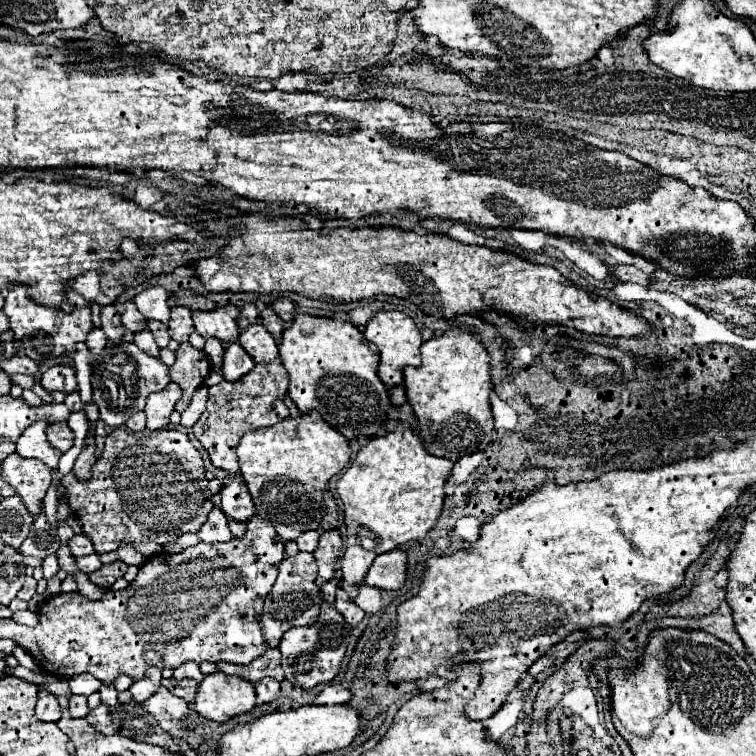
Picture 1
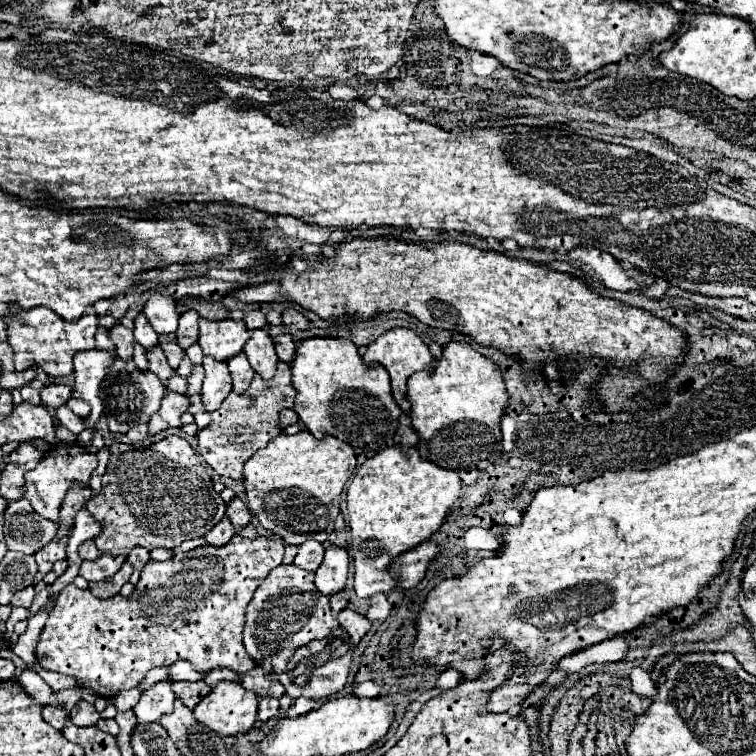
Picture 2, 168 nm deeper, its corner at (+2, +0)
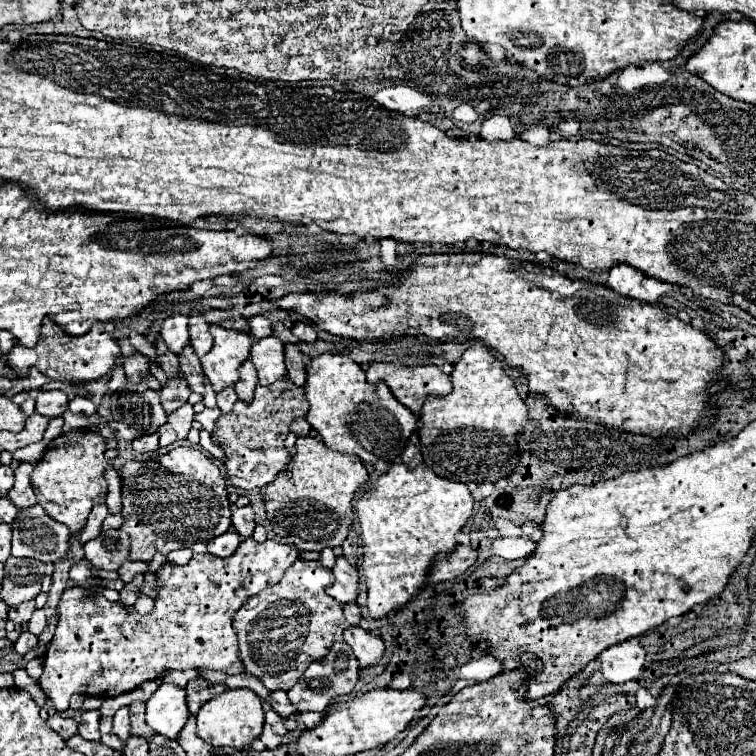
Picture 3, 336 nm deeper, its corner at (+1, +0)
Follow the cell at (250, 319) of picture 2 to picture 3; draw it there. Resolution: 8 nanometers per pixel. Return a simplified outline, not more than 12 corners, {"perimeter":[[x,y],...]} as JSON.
{"perimeter":[[253,316],[251,336],[267,338],[273,322],[265,316]]}

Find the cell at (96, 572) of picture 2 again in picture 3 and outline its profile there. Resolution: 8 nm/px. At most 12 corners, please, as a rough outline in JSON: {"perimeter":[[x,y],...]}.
{"perimeter":[[125,562],[119,568],[123,582],[133,582],[137,574],[145,574],[149,564]]}

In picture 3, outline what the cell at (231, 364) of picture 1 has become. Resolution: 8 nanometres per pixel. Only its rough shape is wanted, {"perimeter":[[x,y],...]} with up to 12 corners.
{"perimeter":[[247,362],[239,368],[235,384],[239,400],[251,402],[257,386],[257,370]]}

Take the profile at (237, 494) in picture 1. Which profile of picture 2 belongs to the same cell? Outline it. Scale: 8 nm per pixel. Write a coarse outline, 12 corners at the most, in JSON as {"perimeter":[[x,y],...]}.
{"perimeter":[[236,496],[226,506],[226,516],[236,528],[252,520],[246,504]]}

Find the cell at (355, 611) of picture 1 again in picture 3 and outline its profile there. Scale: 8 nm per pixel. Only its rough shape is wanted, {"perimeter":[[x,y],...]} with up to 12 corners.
{"perimeter":[[361,626],[347,628],[343,638],[361,668],[377,664],[383,640]]}

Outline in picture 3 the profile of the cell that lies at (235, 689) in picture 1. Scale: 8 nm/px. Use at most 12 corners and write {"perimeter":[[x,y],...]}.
{"perimeter":[[225,690],[197,714],[197,736],[245,750],[261,736],[263,702]]}

